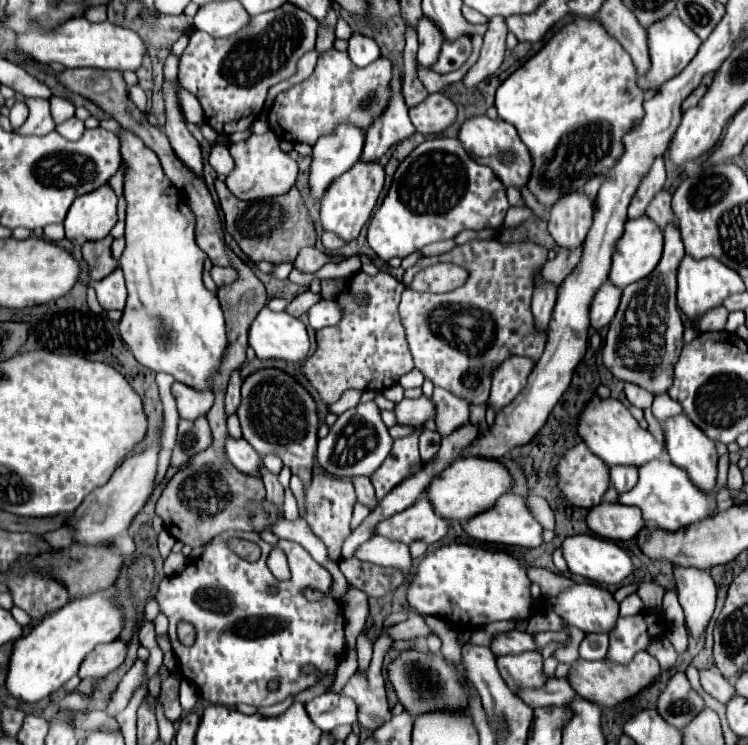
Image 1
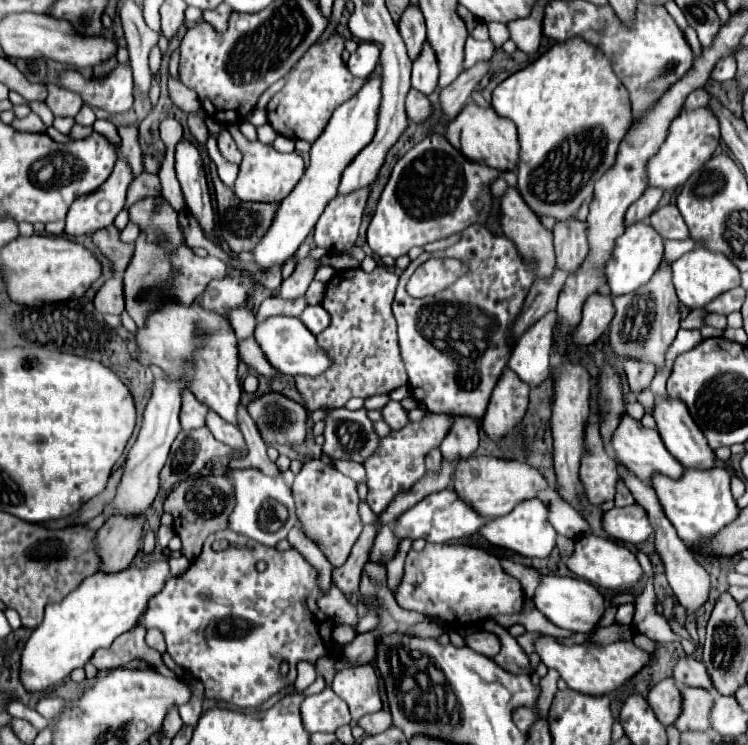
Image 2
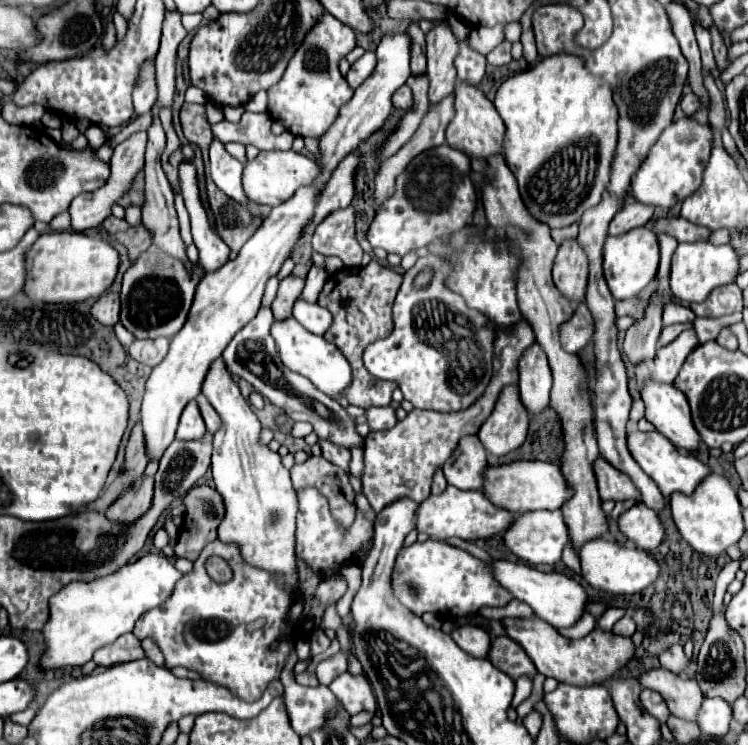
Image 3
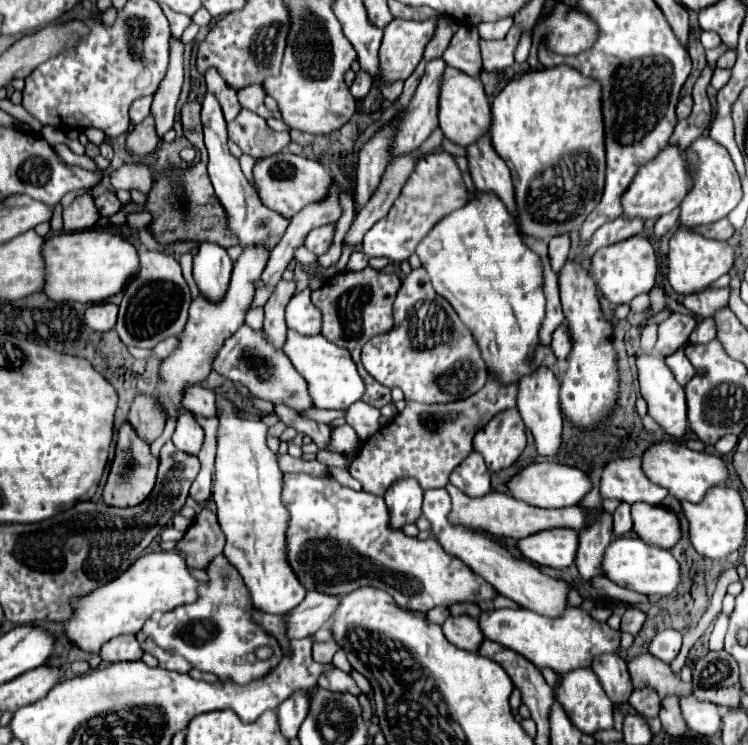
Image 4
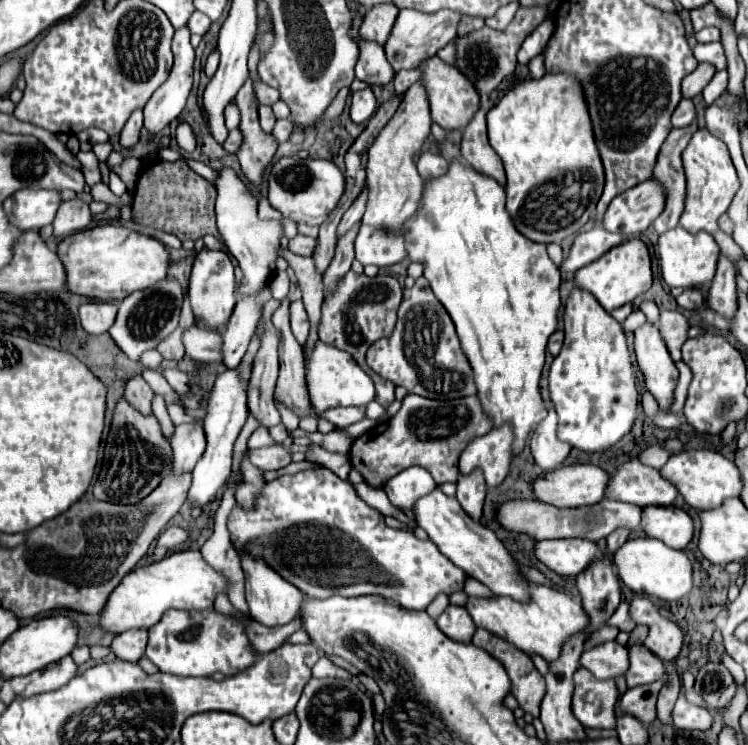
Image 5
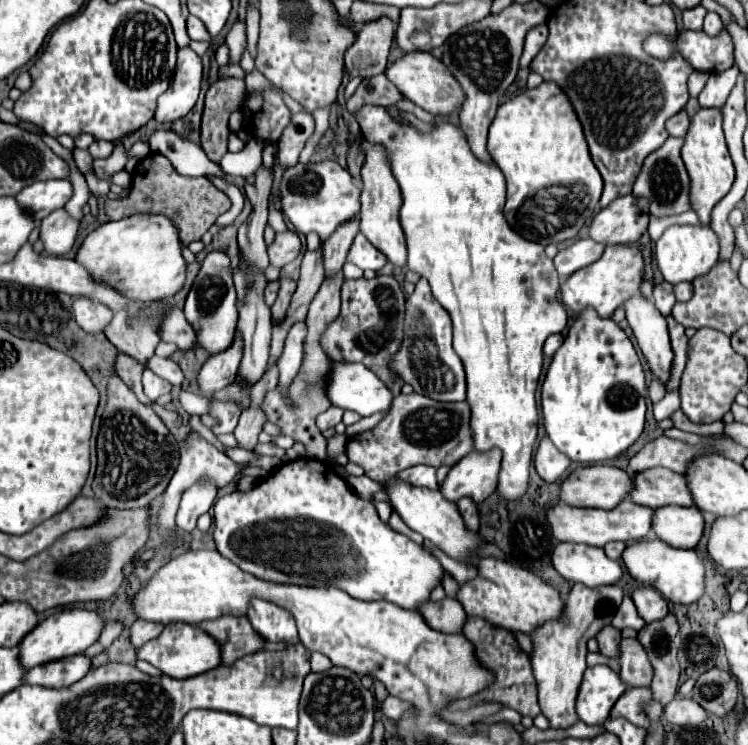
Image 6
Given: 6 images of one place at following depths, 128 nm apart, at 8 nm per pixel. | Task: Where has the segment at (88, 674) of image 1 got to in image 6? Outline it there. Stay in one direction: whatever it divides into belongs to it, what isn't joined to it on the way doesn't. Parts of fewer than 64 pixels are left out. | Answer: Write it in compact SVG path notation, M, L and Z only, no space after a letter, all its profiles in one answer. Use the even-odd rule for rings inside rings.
M136 620L136 622L130 626L128 640L130 640L130 644L138 650L138 648L144 646L146 642L150 642L154 636L160 636L162 630L164 630L162 624L154 624L154 622L146 622L146 620Z

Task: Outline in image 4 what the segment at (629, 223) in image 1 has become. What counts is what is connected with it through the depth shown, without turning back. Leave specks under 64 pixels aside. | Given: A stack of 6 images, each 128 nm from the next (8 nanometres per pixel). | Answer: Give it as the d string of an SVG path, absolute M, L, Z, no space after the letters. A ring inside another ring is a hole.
M636 234L628 240L616 242L612 246L604 246L600 248L590 262L590 274L596 280L598 288L602 290L602 294L614 304L628 304L634 296L650 292L650 288L656 282L656 274L658 274L658 262L656 262L656 252L654 246L650 244L650 240L642 234Z

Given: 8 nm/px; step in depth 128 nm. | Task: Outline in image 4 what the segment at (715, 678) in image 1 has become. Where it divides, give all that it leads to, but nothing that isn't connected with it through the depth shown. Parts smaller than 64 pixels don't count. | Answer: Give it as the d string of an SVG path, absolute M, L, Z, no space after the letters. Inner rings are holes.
M664 630L652 640L650 654L660 658L662 662L670 664L678 656L680 646L682 646L682 634L676 630Z

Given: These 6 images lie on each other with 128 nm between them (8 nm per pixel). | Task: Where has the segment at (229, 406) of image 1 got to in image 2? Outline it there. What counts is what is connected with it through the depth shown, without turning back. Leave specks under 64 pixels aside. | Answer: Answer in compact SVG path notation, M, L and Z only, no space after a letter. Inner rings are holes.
M242 402L238 404L236 418L238 418L238 428L246 440L246 446L248 446L248 456L242 460L230 462L230 466L232 468L256 468L270 478L280 478L282 474L280 474L278 466L274 462L270 462L270 458L266 454L266 444L264 444L264 440L260 440L260 434L256 432L256 424L252 424L252 418L248 416Z

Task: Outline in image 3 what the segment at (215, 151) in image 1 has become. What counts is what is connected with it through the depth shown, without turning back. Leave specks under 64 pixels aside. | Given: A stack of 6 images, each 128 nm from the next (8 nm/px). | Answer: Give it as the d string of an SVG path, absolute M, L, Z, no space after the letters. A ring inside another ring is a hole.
M228 142L226 143L226 152L230 154L230 156L234 156L236 160L240 160L242 164L246 162L246 150L244 150L244 146L238 142Z

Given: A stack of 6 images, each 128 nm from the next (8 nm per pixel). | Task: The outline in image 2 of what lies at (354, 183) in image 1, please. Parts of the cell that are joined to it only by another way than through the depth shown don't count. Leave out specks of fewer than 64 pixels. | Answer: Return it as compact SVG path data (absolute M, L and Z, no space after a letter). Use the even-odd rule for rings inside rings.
M370 186L350 194L336 194L316 222L314 242L328 252L350 252L370 196Z

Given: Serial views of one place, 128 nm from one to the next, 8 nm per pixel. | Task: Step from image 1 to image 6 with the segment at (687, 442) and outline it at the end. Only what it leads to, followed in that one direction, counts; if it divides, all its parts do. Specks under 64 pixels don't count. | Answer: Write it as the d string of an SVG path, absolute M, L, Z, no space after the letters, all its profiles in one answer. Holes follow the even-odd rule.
M634 296L632 300L628 300L624 308L626 320L648 362L652 376L666 386L670 380L670 368L674 360L666 318L658 312L654 302L644 300L642 296Z

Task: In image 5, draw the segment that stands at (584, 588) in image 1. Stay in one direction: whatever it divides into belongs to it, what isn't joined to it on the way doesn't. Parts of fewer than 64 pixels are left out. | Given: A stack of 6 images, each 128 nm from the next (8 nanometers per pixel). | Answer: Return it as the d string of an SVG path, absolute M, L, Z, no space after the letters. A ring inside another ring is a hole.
M434 488L430 494L416 502L414 514L418 518L418 526L422 526L428 532L430 540L438 546L438 550L456 566L460 566L470 578L476 578L478 582L486 584L496 596L506 594L518 602L530 600L530 582L520 574L518 564L514 562L510 552L504 548L504 544L496 538L496 534L490 528L482 526L480 522L474 522L462 510L456 498L446 496L440 488Z

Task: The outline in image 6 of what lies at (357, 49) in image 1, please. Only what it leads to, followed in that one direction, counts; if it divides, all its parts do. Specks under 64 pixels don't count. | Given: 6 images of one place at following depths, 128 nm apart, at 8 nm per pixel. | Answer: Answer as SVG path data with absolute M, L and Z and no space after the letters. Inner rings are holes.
M366 104L362 106L354 118L358 120L368 144L384 144L390 152L390 162L392 162L392 170L394 176L402 188L402 210L400 210L400 220L402 220L402 228L406 234L406 244L408 244L408 268L414 272L420 272L420 276L424 276L430 286L432 286L432 294L434 298L444 306L444 310L450 314L452 324L454 324L454 350L460 356L464 370L466 370L466 380L468 380L468 404L472 410L472 438L474 438L474 450L490 450L490 448L500 448L502 450L502 470L500 470L500 480L498 480L498 492L500 496L508 498L508 500L516 500L520 498L526 488L528 488L528 480L530 480L530 462L532 462L532 450L536 444L536 436L538 436L538 408L536 408L536 388L538 388L538 378L542 372L542 362L544 362L544 354L542 354L542 346L546 342L546 338L554 332L562 332L566 328L566 308L558 296L560 290L560 280L558 280L558 272L554 268L554 262L546 256L544 246L536 244L536 242L528 242L524 240L518 232L514 232L504 214L504 200L506 200L506 180L500 172L500 168L496 168L496 164L484 164L480 162L468 148L466 144L466 136L462 134L462 130L458 126L440 122L436 124L436 130L430 134L422 134L412 126L402 126L398 122L394 122L390 116L382 116L380 108L378 108L378 116L376 116L376 106Z

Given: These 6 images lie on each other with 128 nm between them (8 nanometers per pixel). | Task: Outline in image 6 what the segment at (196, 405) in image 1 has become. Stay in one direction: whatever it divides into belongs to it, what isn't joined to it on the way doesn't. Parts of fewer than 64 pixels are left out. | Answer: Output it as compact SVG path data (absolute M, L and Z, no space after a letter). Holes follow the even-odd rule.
M188 432L186 440L184 440L184 446L182 446L182 450L180 450L178 468L176 468L176 472L174 472L174 476L172 476L172 480L170 480L170 484L168 484L168 488L166 488L164 494L162 494L162 508L160 508L160 512L158 512L158 526L160 526L160 530L162 530L164 534L168 534L168 532L174 530L174 524L176 524L174 518L176 518L176 510L178 510L180 496L182 496L182 492L188 490L198 478L208 476L208 478L212 478L212 480L222 488L222 486L226 486L230 480L234 480L234 478L238 476L238 470L240 470L240 468L242 468L240 464L232 462L226 454L218 452L218 450L216 450L212 444L208 444L200 434Z

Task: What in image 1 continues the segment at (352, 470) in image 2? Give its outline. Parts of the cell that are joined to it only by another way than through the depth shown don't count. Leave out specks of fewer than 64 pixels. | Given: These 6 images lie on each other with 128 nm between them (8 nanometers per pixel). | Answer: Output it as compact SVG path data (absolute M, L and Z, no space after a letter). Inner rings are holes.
M356 478L352 480L354 488L356 488L356 496L358 496L358 502L362 502L364 506L368 506L370 510L374 510L378 506L378 498L374 494L374 486L370 482L370 478Z

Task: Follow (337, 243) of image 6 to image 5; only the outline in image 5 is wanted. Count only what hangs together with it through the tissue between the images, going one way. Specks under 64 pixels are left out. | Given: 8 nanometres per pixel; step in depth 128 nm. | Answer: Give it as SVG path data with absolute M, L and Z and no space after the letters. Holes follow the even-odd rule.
M364 186L362 192L360 192L360 196L354 200L354 204L352 204L352 206L348 208L348 212L344 214L344 218L342 218L340 226L338 226L338 236L342 236L348 228L352 228L352 224L356 224L356 222L364 216L366 204L368 204L368 188Z

